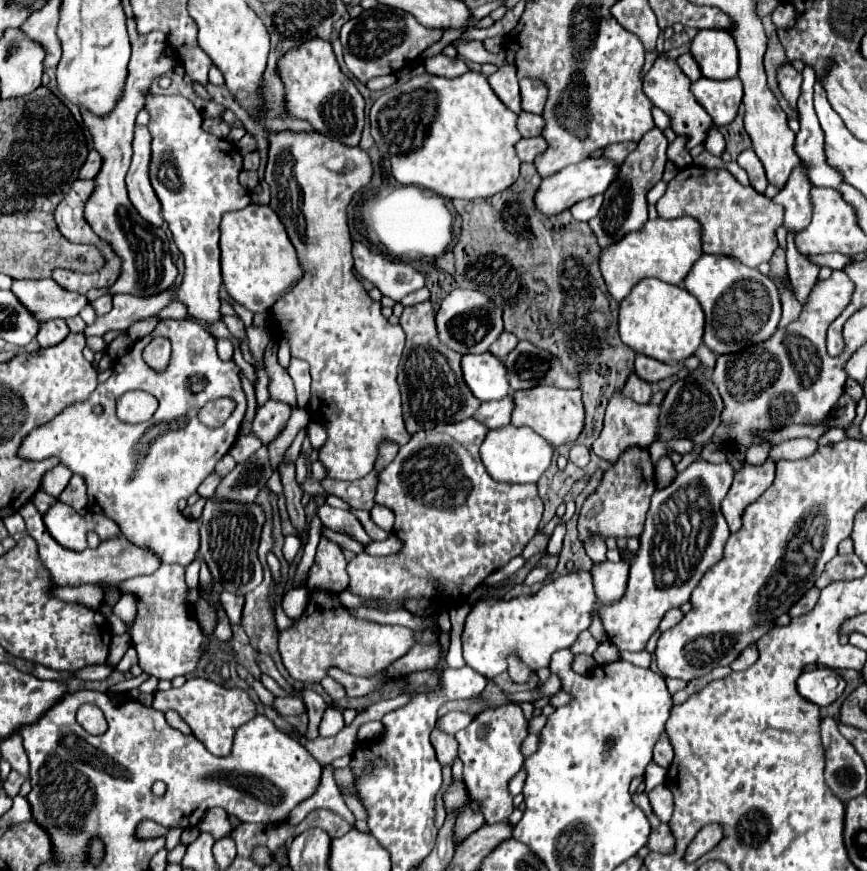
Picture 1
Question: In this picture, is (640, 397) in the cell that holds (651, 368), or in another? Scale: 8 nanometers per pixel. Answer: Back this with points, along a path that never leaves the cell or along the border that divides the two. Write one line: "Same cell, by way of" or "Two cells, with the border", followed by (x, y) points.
Two cells, with the border (634, 372), (641, 379), (648, 381), (650, 384), (654, 386)

